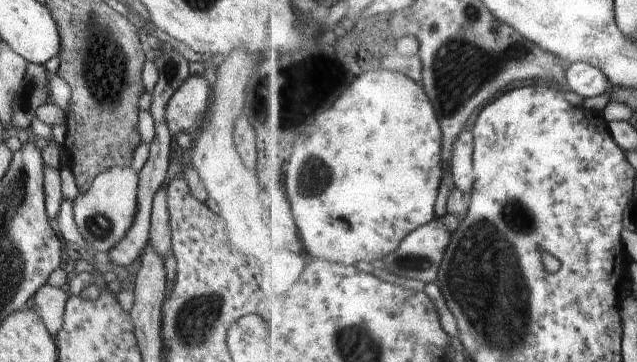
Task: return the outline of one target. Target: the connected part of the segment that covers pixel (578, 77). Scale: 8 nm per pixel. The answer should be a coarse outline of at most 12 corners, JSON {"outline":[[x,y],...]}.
{"outline":[[567,65],[570,89],[583,98],[609,91],[611,81],[597,66]]}

